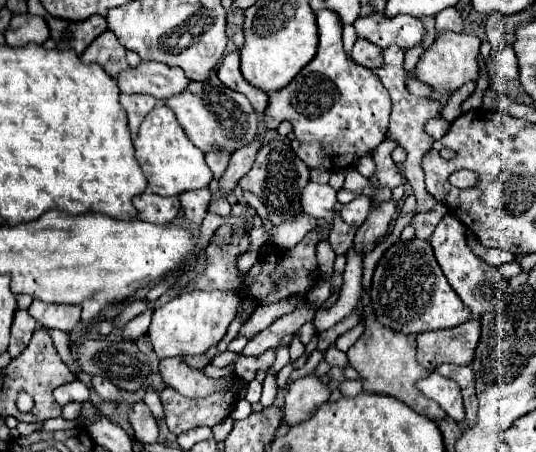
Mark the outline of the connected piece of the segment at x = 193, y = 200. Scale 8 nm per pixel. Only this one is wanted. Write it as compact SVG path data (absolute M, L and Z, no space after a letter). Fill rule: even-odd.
M197 189L197 191L185 191L179 195L181 201L181 209L185 213L185 217L195 223L201 225L203 217L207 215L207 207L211 201L211 191L209 189Z

